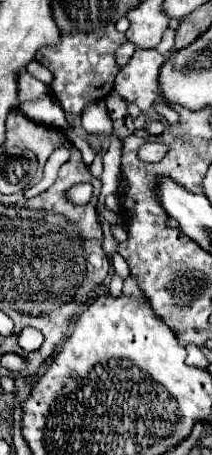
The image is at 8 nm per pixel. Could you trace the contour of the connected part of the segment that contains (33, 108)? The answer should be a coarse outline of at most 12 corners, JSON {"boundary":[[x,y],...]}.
{"boundary":[[52,96],[20,104],[34,122],[68,130],[64,110]]}

